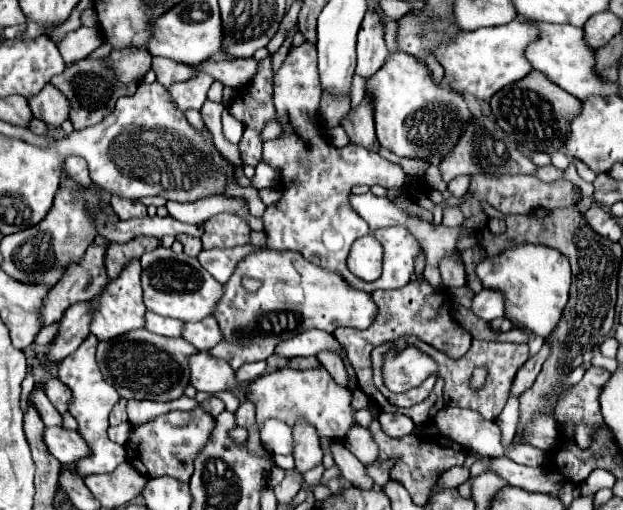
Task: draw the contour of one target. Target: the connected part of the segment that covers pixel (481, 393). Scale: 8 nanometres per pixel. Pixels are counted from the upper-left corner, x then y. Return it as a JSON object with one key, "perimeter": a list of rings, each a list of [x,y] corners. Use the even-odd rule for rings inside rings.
{"perimeter":[[[473,339],[471,349],[461,359],[451,361],[449,357],[445,357],[441,351],[437,351],[433,347],[431,347],[431,357],[439,363],[439,373],[445,379],[444,394],[449,397],[451,405],[457,405],[461,409],[473,409],[473,411],[481,413],[484,418],[494,420],[503,411],[507,402],[509,390],[513,385],[513,377],[517,375],[521,365],[525,365],[525,361],[527,361],[527,345]],[[479,367],[487,369],[487,379],[485,379],[483,387],[473,389],[469,385],[469,379],[471,379],[473,371]]]}

